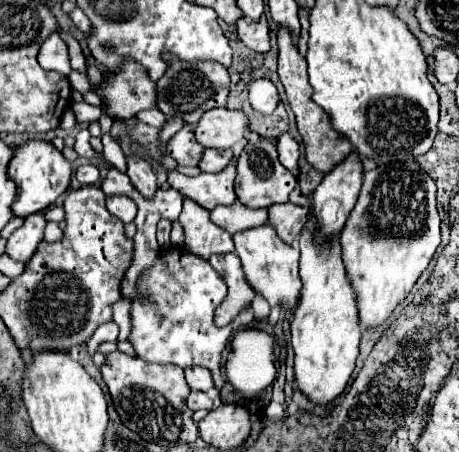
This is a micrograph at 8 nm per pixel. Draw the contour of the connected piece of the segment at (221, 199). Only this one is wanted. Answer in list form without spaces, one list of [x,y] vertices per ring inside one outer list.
[[[233,158],[229,162],[229,166],[217,174],[199,174],[195,178],[183,176],[177,170],[173,170],[169,174],[169,184],[189,196],[191,200],[195,200],[197,204],[201,204],[207,210],[213,210],[219,204],[233,204],[235,202],[235,190],[233,190],[233,182],[235,182],[235,162],[237,158]]]

